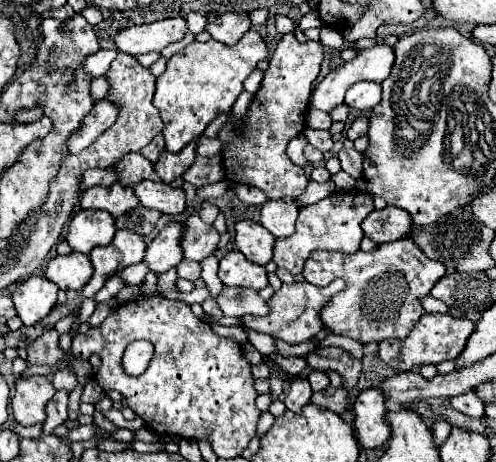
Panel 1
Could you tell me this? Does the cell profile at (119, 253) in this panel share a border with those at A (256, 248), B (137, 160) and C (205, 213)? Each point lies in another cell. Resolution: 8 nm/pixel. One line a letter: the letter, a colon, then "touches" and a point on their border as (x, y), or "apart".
A: apart
B: apart
C: apart

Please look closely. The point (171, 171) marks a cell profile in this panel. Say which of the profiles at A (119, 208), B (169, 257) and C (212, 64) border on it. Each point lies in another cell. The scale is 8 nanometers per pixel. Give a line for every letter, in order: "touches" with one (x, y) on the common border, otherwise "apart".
A: apart
B: apart
C: touches (180, 149)

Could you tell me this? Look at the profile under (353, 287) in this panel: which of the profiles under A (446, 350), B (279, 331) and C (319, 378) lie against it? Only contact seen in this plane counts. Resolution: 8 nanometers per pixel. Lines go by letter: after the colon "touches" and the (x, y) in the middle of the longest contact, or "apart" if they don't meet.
A: touches (406, 335)
B: touches (331, 298)
C: apart

